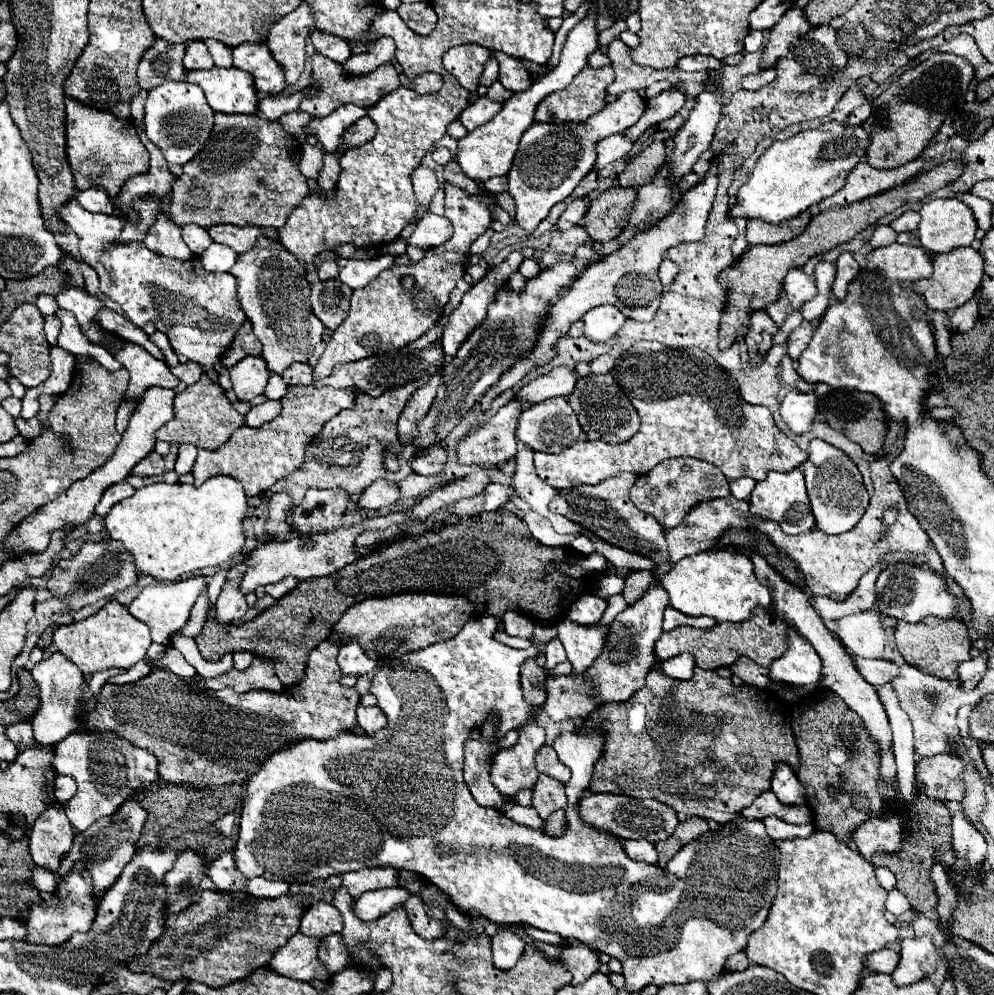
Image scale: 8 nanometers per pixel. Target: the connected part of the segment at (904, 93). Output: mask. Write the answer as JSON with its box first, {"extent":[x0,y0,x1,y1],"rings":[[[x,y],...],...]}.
{"extent":[866,52,974,170],"rings":[[[942,52],[932,54],[916,68],[898,76],[882,96],[872,100],[874,124],[866,162],[878,170],[892,170],[916,160],[938,132],[950,110],[964,100],[972,80],[974,68],[966,58]]]}

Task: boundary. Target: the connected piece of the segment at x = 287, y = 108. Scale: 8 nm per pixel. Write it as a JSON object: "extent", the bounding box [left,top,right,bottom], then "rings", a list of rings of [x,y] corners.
{"extent":[258,88,316,120],"rings":[[[306,88],[306,90],[300,90],[300,92],[292,94],[292,96],[260,96],[258,114],[262,114],[268,120],[278,120],[282,114],[296,112],[300,100],[306,98],[306,96],[314,96],[314,92],[316,90]]]}

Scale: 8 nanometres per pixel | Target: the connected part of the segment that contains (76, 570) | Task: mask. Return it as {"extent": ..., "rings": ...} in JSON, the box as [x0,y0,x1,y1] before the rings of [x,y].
{"extent":[48,540,138,612],"rings":[[[116,540],[86,542],[80,552],[70,560],[60,560],[48,578],[48,590],[56,598],[68,598],[68,610],[76,612],[88,604],[96,604],[102,598],[112,598],[116,592],[126,590],[138,582],[138,570],[130,552],[122,552],[122,544]]]}

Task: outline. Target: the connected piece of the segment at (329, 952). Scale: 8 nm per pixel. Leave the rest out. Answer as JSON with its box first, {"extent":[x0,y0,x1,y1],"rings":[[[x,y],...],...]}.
{"extent":[320,936,346,972],"rings":[[[340,936],[324,938],[324,946],[320,948],[320,960],[330,972],[342,972],[346,968],[346,952],[342,948]]]}

